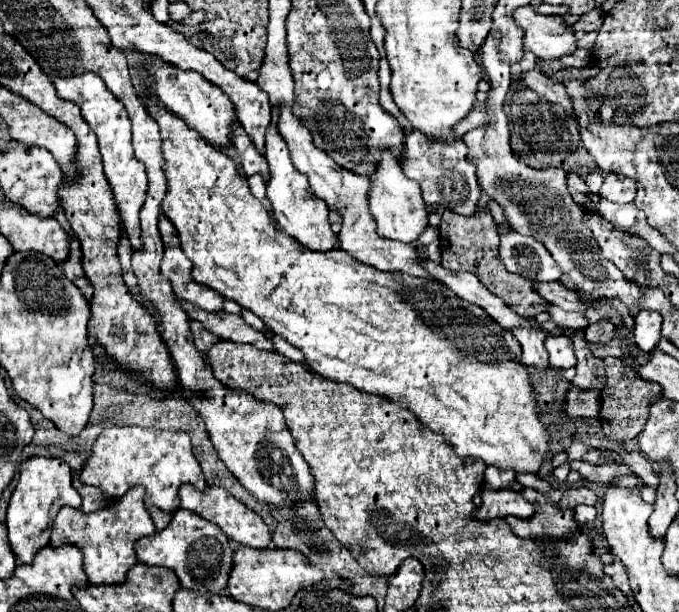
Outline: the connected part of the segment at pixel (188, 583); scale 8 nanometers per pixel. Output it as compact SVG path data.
M178 510L164 530L138 540L136 556L140 562L150 566L172 568L184 588L202 594L226 594L228 572L232 570L230 540L224 536L224 532L220 532L220 528L216 528L216 524L210 524L194 512Z

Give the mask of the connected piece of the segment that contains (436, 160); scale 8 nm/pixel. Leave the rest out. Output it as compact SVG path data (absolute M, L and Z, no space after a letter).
M410 128L406 130L400 166L410 180L416 180L420 184L424 202L428 206L450 206L456 214L464 216L470 216L474 212L476 200L480 198L480 184L476 180L476 164L468 160L468 148L462 140L456 140L456 144L432 144L432 140L424 138L422 132Z

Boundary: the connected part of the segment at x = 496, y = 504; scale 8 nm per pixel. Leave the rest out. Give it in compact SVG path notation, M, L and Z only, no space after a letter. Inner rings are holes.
M482 490L482 506L474 512L478 520L490 520L490 518L504 518L508 514L518 518L532 516L534 506L522 498L520 492L514 490Z

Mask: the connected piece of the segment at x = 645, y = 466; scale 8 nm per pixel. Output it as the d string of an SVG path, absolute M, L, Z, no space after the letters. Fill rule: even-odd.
M622 452L620 454L612 454L614 461L621 464L628 464L636 476L640 476L650 488L656 488L658 486L658 476L654 474L652 470L652 464L640 454L640 452Z

